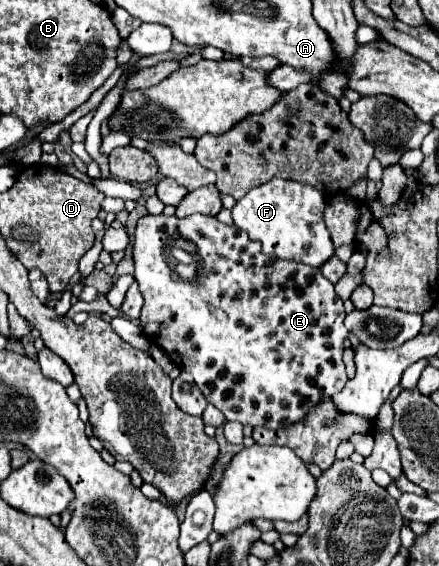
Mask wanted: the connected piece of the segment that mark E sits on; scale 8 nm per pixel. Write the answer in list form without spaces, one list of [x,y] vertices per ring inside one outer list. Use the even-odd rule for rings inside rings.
[[[165,214],[141,216],[135,228],[133,260],[135,280],[145,298],[139,318],[145,336],[165,350],[175,366],[193,376],[207,402],[219,408],[227,420],[277,430],[299,422],[321,398],[345,388],[343,342],[349,330],[343,324],[343,300],[337,298],[333,284],[317,268],[265,256],[261,246],[243,230],[201,214],[183,220]],[[183,242],[193,244],[203,260],[195,282],[185,282],[175,272],[171,248],[183,246]]]

